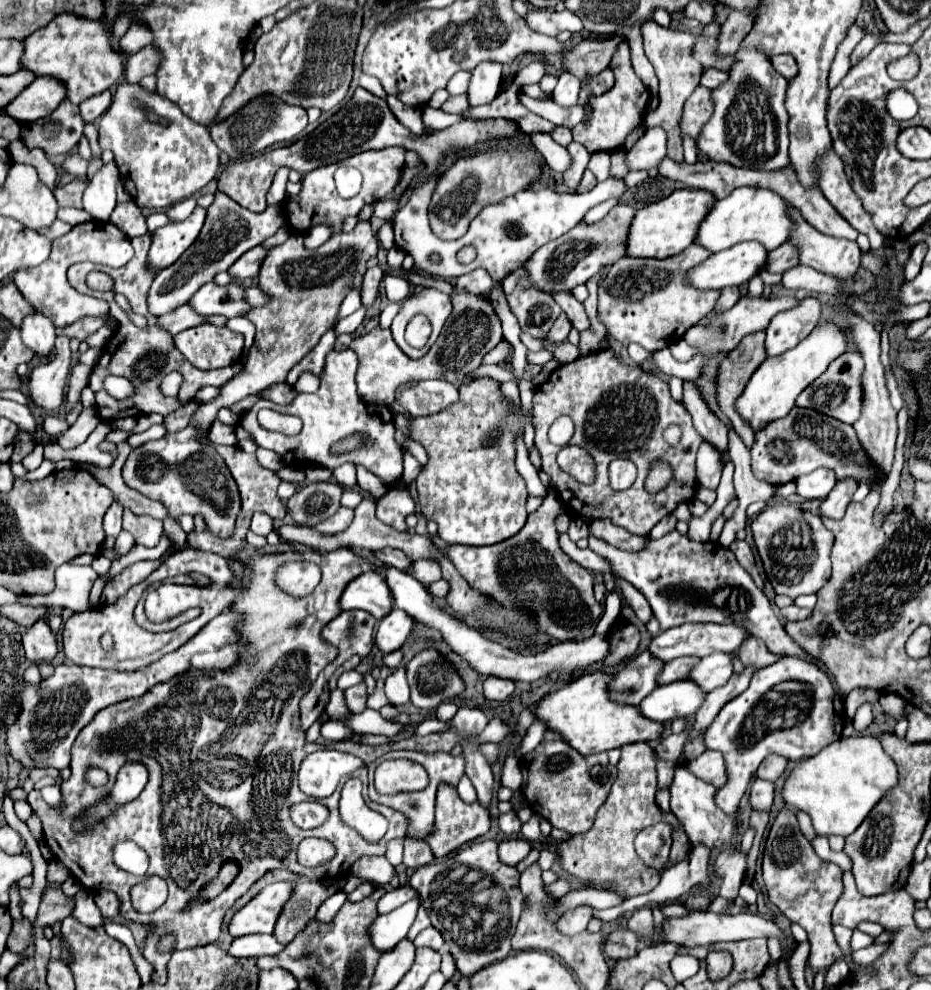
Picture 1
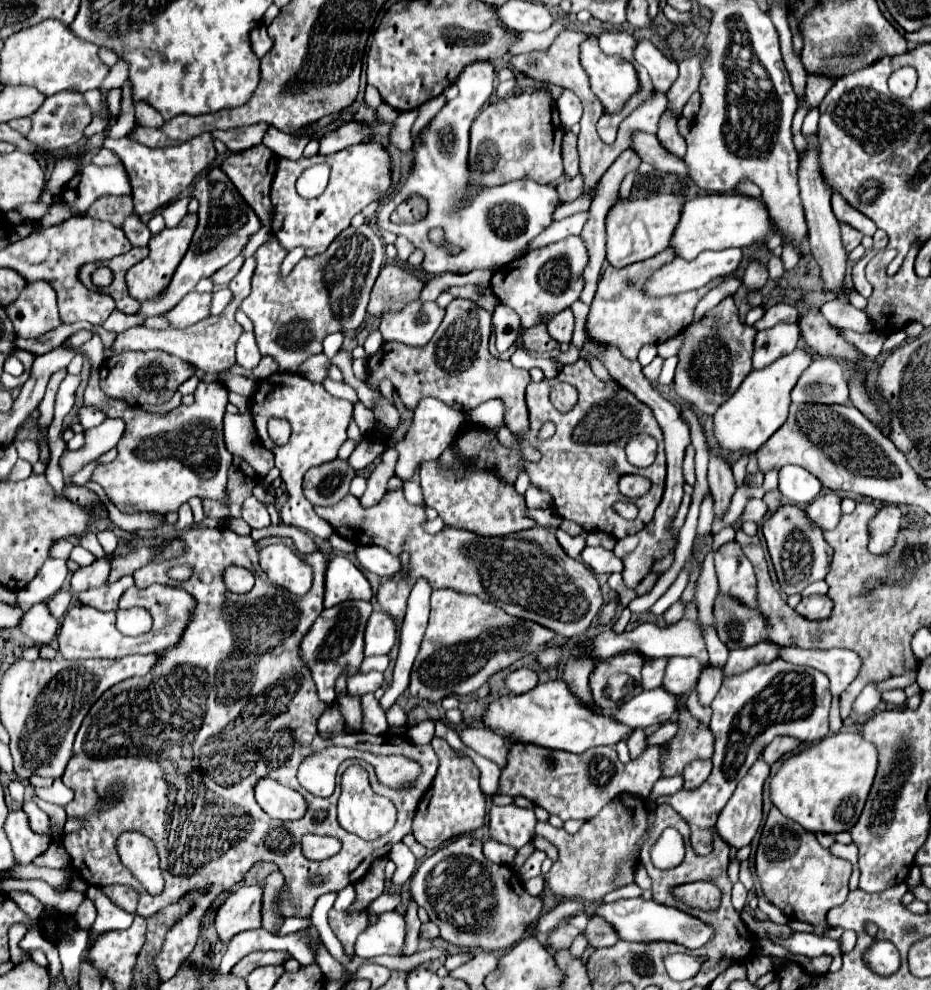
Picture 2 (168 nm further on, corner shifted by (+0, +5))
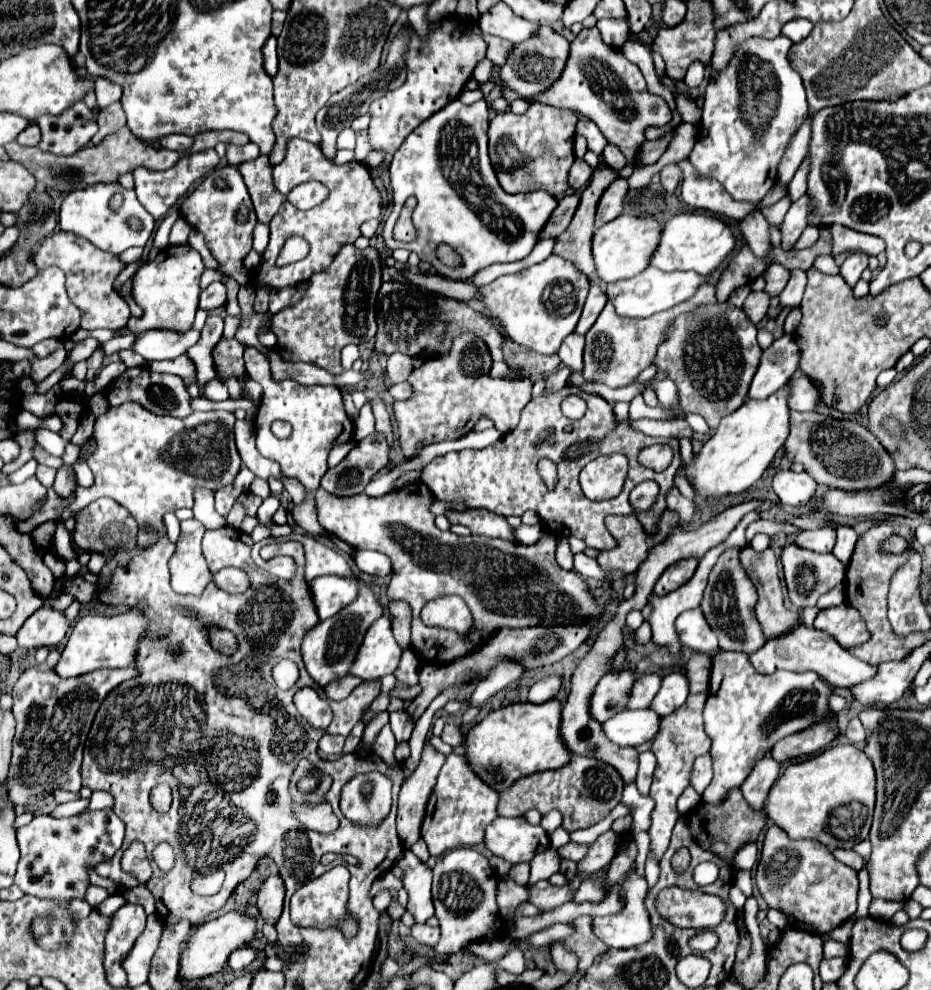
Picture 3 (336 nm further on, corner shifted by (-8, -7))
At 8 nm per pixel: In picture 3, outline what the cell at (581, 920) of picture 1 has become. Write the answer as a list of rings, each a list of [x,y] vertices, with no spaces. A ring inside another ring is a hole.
[[[555,944],[551,948],[551,960],[553,960],[555,968],[561,972],[569,972],[569,974],[577,972],[577,956],[569,954],[561,944]]]

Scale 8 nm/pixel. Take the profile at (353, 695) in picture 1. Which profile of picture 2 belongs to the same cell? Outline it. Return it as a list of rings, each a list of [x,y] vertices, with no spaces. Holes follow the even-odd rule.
[[[373,694],[361,696],[361,710],[363,711],[362,731],[369,734],[385,734],[389,724],[385,712],[379,706],[379,700]]]

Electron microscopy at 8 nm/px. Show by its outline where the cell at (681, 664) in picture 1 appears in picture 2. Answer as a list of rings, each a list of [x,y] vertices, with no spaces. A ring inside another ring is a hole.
[[[655,658],[655,660],[649,660],[643,666],[643,680],[641,680],[641,684],[643,684],[645,690],[651,690],[651,688],[661,686],[663,676],[665,676],[665,668],[667,668],[667,662],[669,662],[669,658]]]

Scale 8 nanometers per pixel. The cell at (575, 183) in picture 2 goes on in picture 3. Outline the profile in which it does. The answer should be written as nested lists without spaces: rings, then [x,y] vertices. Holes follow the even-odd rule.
[[[577,192],[563,196],[563,198],[559,200],[557,208],[553,210],[551,218],[547,220],[545,228],[541,230],[541,234],[539,234],[539,240],[543,240],[543,238],[555,238],[555,236],[559,236],[559,234],[561,234],[561,232],[563,232],[563,230],[569,226],[571,218],[573,218],[573,214],[575,214],[575,210],[577,210],[577,204],[579,204],[579,194],[577,194]]]

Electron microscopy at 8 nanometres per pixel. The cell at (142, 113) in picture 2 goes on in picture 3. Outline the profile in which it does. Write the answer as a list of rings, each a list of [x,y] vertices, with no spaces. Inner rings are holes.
[[[173,134],[173,136],[165,136],[159,140],[163,148],[169,148],[169,150],[187,150],[193,146],[193,138],[189,136],[179,136],[179,134]]]

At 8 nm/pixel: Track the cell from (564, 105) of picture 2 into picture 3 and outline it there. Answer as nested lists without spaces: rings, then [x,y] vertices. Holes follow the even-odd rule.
[[[581,118],[577,124],[577,134],[583,134],[587,138],[587,150],[591,150],[599,156],[603,154],[603,148],[607,146],[607,138],[601,134],[601,130],[593,122]]]

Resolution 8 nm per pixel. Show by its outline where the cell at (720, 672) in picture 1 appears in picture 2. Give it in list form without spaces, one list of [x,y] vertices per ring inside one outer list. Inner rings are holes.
[[[693,656],[671,658],[663,678],[663,686],[677,696],[687,696],[697,686],[703,670],[705,666],[701,666]]]

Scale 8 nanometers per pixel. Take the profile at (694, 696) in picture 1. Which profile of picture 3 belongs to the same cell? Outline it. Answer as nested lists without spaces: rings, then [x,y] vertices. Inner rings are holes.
[[[623,710],[603,722],[605,736],[617,746],[641,746],[657,734],[661,718],[653,710]]]

